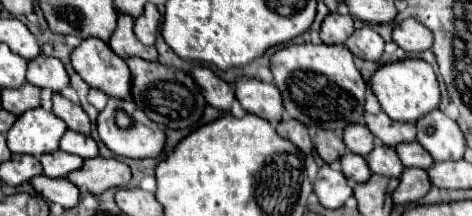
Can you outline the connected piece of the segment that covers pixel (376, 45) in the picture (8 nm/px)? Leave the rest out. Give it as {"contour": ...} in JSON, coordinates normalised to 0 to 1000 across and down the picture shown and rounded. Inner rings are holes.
{"contour":[[[784,125],[754,134],[729,208],[746,236],[746,255],[775,282],[805,282],[814,245],[814,181]]]}

